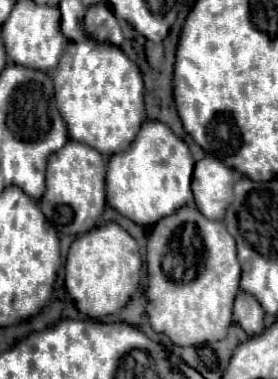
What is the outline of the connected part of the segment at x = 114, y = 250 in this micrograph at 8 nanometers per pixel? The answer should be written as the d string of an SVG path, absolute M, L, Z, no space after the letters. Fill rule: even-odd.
M106 223L76 237L70 245L66 257L66 291L74 299L78 311L88 317L118 313L136 291L140 269L142 259L136 241L118 223Z

